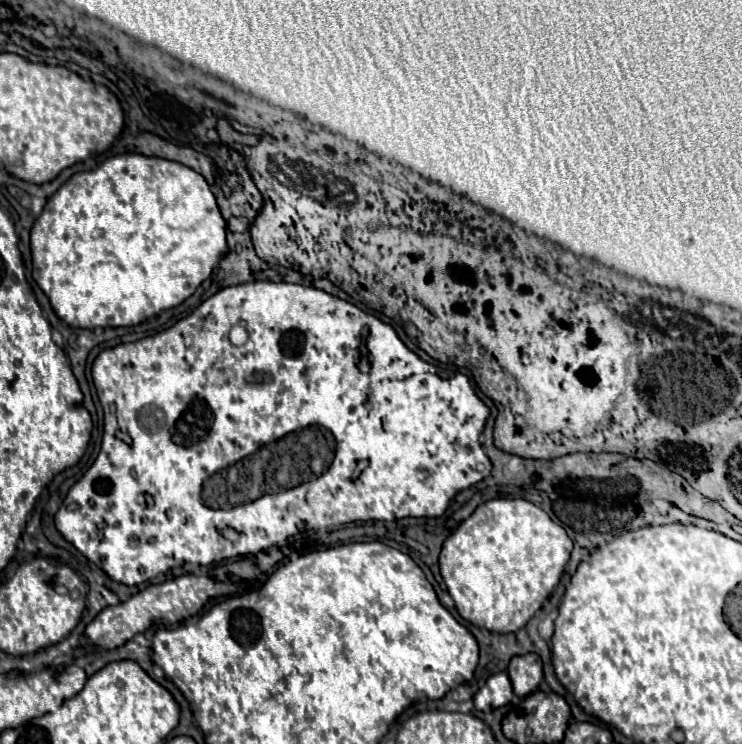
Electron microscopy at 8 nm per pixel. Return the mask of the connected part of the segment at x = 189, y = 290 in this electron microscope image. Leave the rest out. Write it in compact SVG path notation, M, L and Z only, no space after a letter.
M122 154L122 156L108 158L100 168L96 168L92 172L74 174L66 184L62 184L60 190L52 198L48 198L42 214L36 218L32 232L30 232L30 246L32 246L32 276L38 282L38 286L42 288L42 292L48 296L54 312L66 324L70 324L72 328L86 328L86 330L138 326L144 320L156 316L164 310L180 306L212 274L214 266L226 252L226 224L218 210L216 198L214 198L208 182L198 172L194 172L192 168L188 168L184 164L162 160L162 158L148 158L148 156L140 156L140 154Z

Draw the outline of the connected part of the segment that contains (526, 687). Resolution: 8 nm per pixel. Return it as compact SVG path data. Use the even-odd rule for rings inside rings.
M526 654L512 658L508 666L508 676L512 680L514 694L524 698L540 688L540 682L544 680L542 674L542 660L538 654Z

